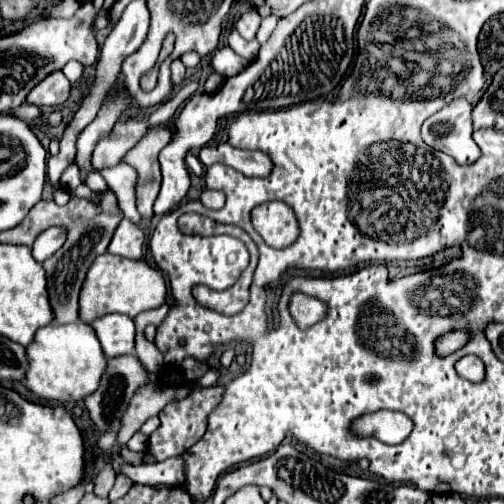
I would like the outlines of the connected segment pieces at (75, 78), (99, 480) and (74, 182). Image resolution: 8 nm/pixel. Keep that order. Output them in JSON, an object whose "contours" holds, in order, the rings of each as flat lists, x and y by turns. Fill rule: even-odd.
{"contours":[[[72,61,72,63,68,63,68,65,66,65,62,71,64,71,66,79,68,79,72,85,76,85,76,83,80,83,80,81,82,81,82,75,84,75,84,67,80,67,80,63]],[[112,459,106,461,106,464,99,471,98,475,96,475,96,479,93,480,94,494,102,498,107,498,110,489,114,485,116,475,117,472,114,469,114,465,112,465]],[[72,163,64,171,64,175,62,175,60,181,62,181,62,189,68,191,68,193,72,193,78,187,78,183,80,183,80,167,78,167,78,163]]]}

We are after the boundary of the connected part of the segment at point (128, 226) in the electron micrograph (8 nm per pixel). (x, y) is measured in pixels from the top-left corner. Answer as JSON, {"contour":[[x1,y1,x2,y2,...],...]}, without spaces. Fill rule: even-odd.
{"contour":[[122,219,118,225,112,243,108,245,108,251,120,257,132,257,132,259,142,259,144,251,144,231,134,225,130,219]]}

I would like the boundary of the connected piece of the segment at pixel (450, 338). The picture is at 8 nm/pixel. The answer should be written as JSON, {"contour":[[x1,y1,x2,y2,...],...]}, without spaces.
{"contour":[[456,331,456,333,448,333,444,335,438,343,436,343,436,349,438,349,438,355,448,355,448,353,454,353,460,345,464,345,468,341,468,335,462,333,462,331]]}

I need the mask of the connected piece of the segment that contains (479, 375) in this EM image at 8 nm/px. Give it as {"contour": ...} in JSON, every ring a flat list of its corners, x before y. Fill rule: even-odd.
{"contour":[[466,355,456,361,456,373,468,381,482,381,484,379,484,363,474,355]]}

